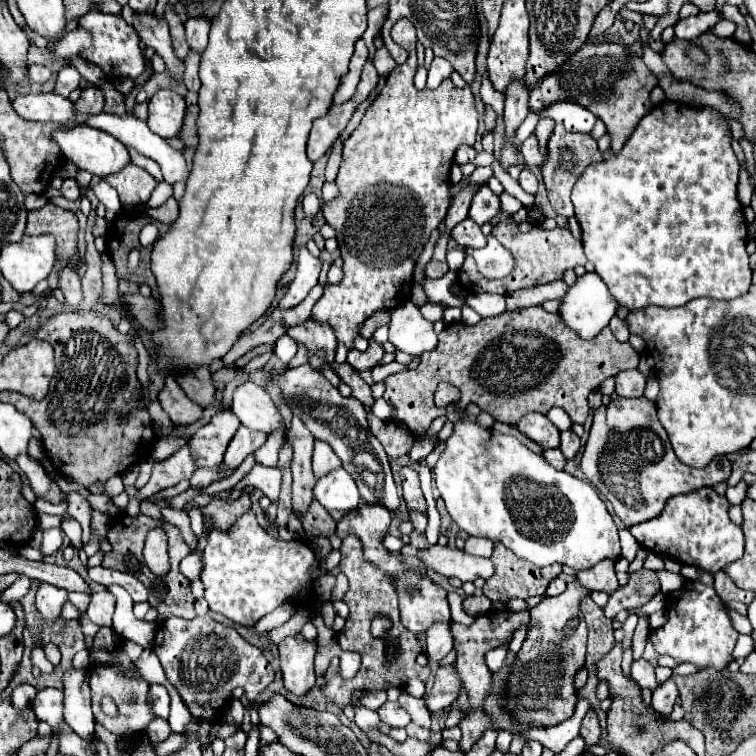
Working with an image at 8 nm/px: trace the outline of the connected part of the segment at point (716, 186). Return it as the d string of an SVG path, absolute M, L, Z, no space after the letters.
M669 100L657 106L651 114L647 114L639 122L639 126L635 128L635 132L631 134L631 138L625 142L617 156L591 164L586 168L585 174L579 178L579 182L573 188L573 196L577 192L577 198L573 198L575 216L583 230L583 248L585 248L587 260L593 262L595 272L603 278L603 282L607 284L609 292L619 302L619 306L625 306L629 310L647 308L651 304L673 308L673 306L687 304L689 300L699 296L707 296L713 300L733 300L747 294L751 286L751 268L749 268L749 254L745 250L747 222L743 218L743 206L737 200L737 178L739 178L739 160L731 148L729 124L723 118L719 118L711 108L695 110L695 108L687 108L683 104L675 104Z

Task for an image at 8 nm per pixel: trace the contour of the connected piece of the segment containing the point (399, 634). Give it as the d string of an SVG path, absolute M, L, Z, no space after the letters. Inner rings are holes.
M353 534L343 538L341 554L343 554L343 558L341 558L339 568L349 578L349 592L343 598L343 602L349 606L349 618L347 618L343 630L337 634L337 642L343 650L357 650L363 658L363 664L361 664L361 670L357 672L357 676L353 680L345 682L337 674L339 658L333 658L325 672L327 684L321 686L323 696L327 700L335 702L339 708L343 708L351 702L351 696L355 690L367 692L367 690L405 688L405 684L411 678L419 678L421 682L427 682L431 668L419 666L415 660L417 654L421 652L421 644L419 644L417 636L413 632L405 630L405 626L399 620L399 606L397 606L399 600L397 600L397 590L395 590L395 578L363 556L363 544ZM377 616L385 616L391 620L391 628L381 638L373 638L373 634L371 634L371 622Z

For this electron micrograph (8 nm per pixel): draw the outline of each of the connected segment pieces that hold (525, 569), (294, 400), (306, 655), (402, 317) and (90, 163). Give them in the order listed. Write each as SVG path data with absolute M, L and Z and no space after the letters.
M495 542L495 550L491 554L491 560L495 564L495 574L485 582L483 586L483 594L491 600L491 602L501 602L507 604L513 598L531 598L531 596L543 596L543 592L547 590L549 582L553 578L557 578L561 574L561 564L553 564L553 566L535 566L523 558L519 558L517 554L513 554L511 550L507 550L505 546L501 546L499 542Z
M307 364L299 368L289 368L279 376L279 386L283 390L285 402L291 412L299 416L311 434L319 440L331 444L335 454L341 458L343 468L355 478L363 504L381 504L391 512L397 512L401 498L389 468L389 458L377 438L369 432L365 408L355 398L343 398L335 386L331 386L321 372L311 370Z
M301 634L285 638L279 644L283 684L297 696L303 696L315 686L315 670L313 670L315 652L317 644L313 640L303 638Z
M407 302L391 310L389 342L401 352L421 356L437 348L437 334L433 322L425 320L415 304Z
M73 126L69 130L53 132L53 140L59 144L65 158L73 160L81 170L97 176L107 176L125 162L129 162L129 152L111 134L93 130L89 126Z

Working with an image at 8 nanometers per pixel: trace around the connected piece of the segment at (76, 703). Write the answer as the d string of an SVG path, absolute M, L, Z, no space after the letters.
M71 670L63 676L65 684L65 722L71 730L83 738L93 740L95 718L91 712L91 696L89 696L89 678L85 670Z

